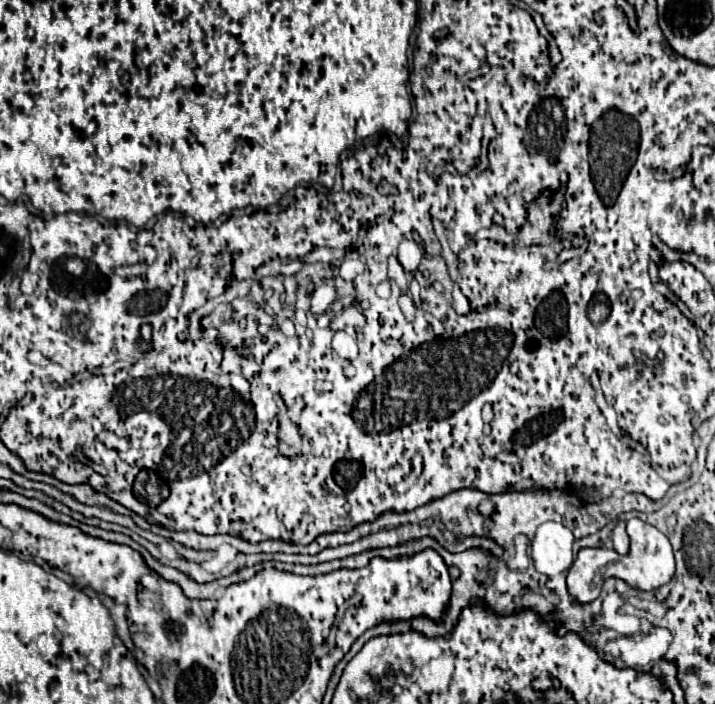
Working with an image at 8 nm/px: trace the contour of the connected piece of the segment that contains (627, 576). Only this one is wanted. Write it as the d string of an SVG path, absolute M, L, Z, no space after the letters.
M641 519L627 521L627 535L631 539L631 551L627 557L623 557L615 549L607 549L607 547L579 551L577 559L573 561L573 565L567 573L567 589L575 597L577 603L581 603L581 605L593 603L599 597L605 579L609 579L609 577L623 579L625 583L629 583L641 591L653 591L671 581L671 577L675 573L675 561L673 561L673 551L671 551L669 539L659 529L655 529L653 525L649 525Z

